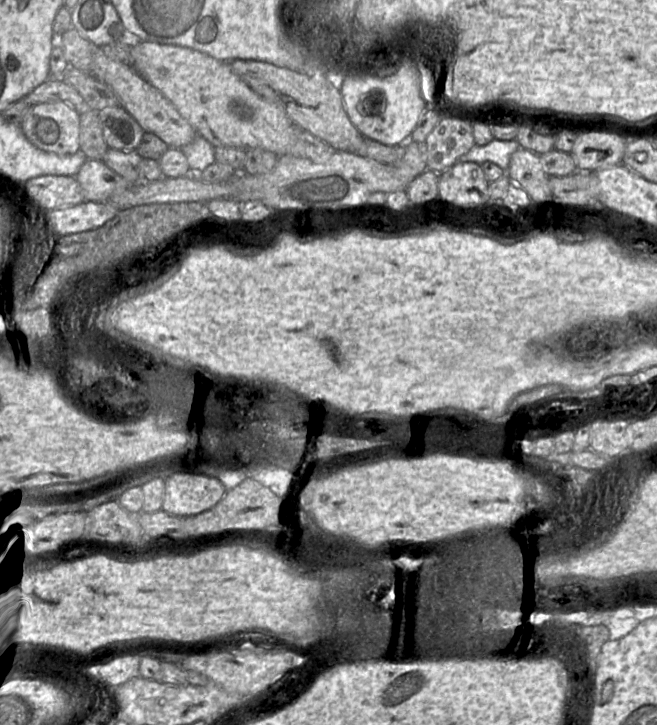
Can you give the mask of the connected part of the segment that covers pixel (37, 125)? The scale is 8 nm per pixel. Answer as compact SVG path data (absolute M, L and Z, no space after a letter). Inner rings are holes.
M65 102L30 106L20 126L26 138L41 150L56 154L80 150L80 114Z

